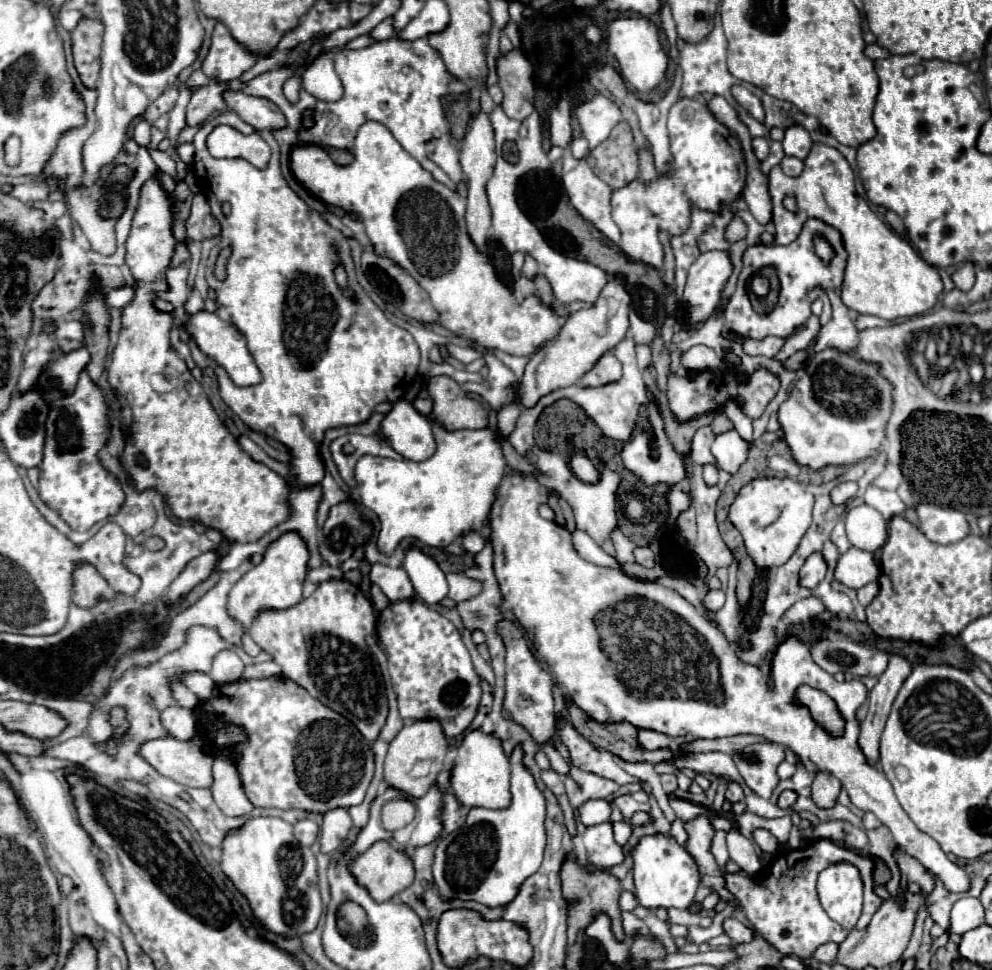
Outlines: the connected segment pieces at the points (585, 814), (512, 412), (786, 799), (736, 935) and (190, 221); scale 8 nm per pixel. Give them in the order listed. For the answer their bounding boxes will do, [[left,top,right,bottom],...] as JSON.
[[577,800,611,826],[497,402,521,436],[777,790,797,810],[723,918,753,944],[187,194,221,240]]

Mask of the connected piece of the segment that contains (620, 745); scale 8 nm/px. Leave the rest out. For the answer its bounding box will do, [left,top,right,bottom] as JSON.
[565,696,673,762]

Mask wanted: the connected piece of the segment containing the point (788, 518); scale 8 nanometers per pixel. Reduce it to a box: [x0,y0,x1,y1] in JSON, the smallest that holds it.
[729,478,813,570]

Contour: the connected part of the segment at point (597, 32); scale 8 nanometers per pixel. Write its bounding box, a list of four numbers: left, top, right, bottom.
[583,24,603,46]

